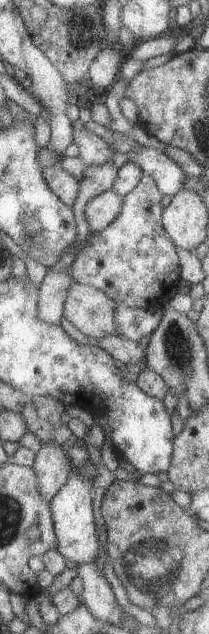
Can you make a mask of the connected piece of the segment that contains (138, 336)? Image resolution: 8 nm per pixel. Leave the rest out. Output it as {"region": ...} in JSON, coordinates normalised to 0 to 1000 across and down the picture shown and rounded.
{"region":[[[574,478],[545,487],[565,530],[636,539],[679,539],[756,516],[775,486],[632,487]]]}

